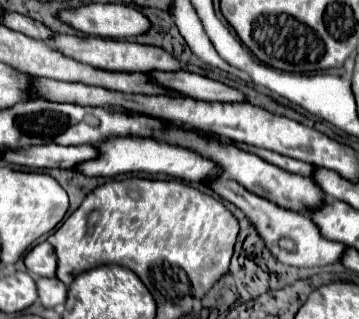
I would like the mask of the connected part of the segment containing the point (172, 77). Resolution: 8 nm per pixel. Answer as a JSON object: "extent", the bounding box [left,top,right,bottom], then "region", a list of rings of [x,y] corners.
{"extent":[151,72,247,102],"region":[[[151,72],[151,76],[181,94],[187,94],[189,98],[205,100],[205,102],[247,102],[245,94],[233,86],[227,86],[223,82],[211,80],[207,76],[195,74],[195,72]]]}

